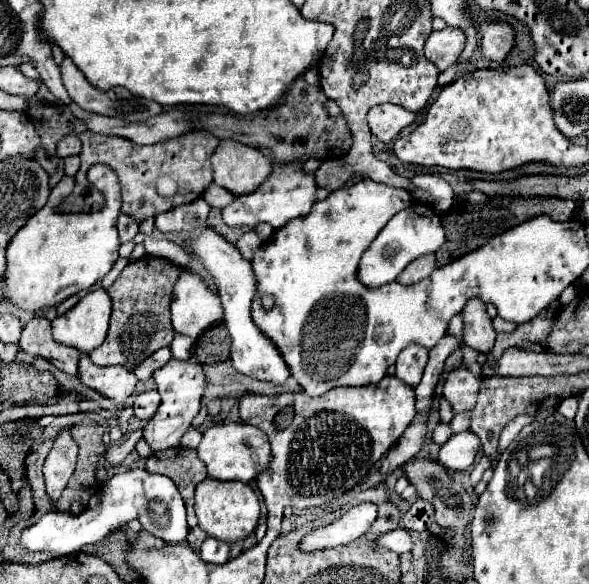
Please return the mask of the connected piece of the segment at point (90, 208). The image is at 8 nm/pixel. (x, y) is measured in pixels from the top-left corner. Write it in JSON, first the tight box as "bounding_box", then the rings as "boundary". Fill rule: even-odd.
{"bounding_box":[63,132,219,222],"boundary":[[[85,132],[85,136],[81,136],[85,152],[81,152],[81,168],[75,176],[75,190],[73,194],[63,202],[67,212],[97,212],[101,208],[101,194],[93,188],[93,184],[87,180],[87,170],[89,166],[101,162],[107,164],[115,170],[119,184],[121,184],[121,212],[135,218],[137,222],[143,222],[147,218],[155,218],[161,212],[167,212],[179,204],[189,204],[193,200],[197,200],[199,196],[203,196],[205,188],[209,188],[209,184],[213,182],[213,168],[211,168],[211,152],[215,152],[215,148],[219,146],[219,138],[215,138],[213,134],[207,132],[189,132],[183,134],[179,138],[171,138],[159,144],[151,144],[151,146],[137,146],[127,138],[119,138],[119,136],[103,136],[103,134],[93,134],[93,132]],[[159,176],[173,176],[179,182],[179,190],[173,196],[173,202],[161,198],[155,190],[155,182]]]}

